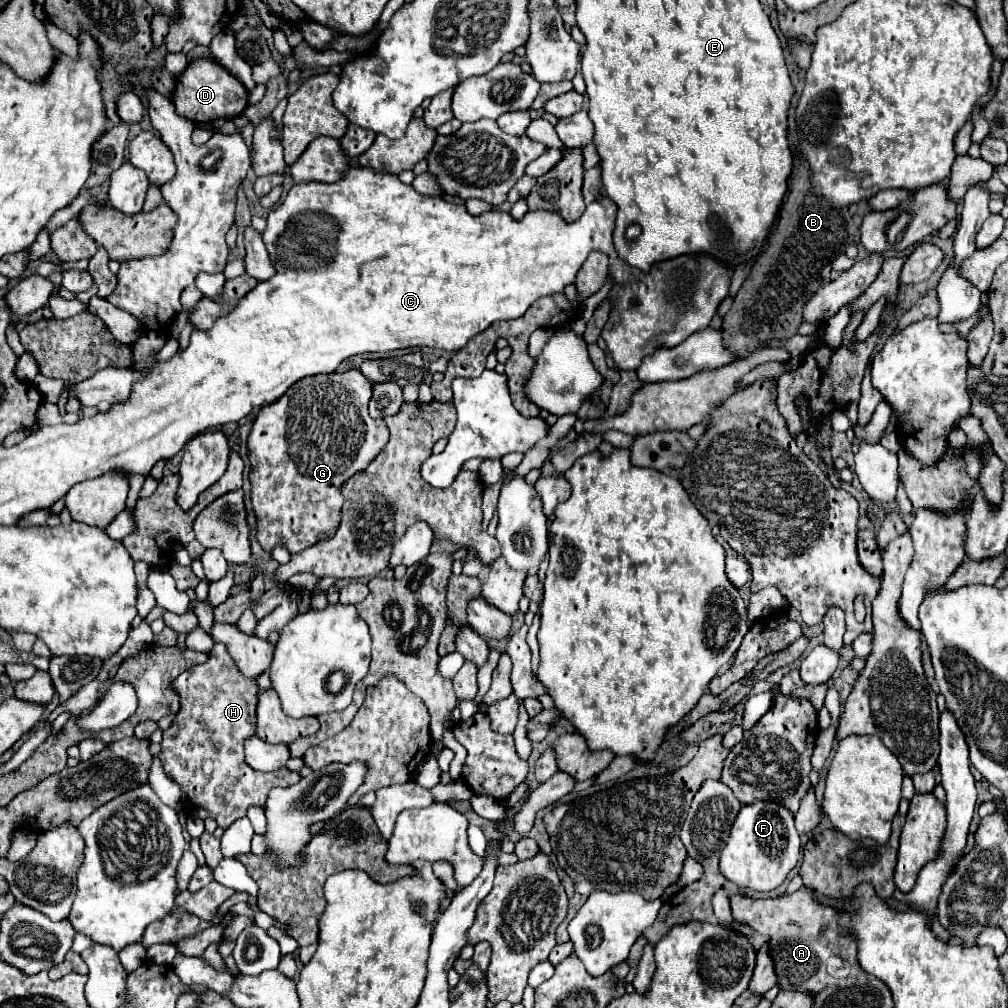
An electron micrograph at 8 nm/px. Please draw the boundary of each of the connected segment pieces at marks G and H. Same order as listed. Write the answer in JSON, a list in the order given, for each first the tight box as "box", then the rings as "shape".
[{"box":[248,370,388,554],"shape":[[[346,370],[346,372],[332,372],[332,374],[318,374],[318,376],[308,376],[298,380],[290,390],[286,390],[284,396],[280,396],[276,402],[262,406],[262,410],[258,412],[258,418],[252,426],[250,438],[248,438],[248,458],[252,464],[252,472],[250,472],[250,482],[252,482],[252,504],[254,504],[254,512],[258,516],[258,540],[262,544],[264,550],[274,550],[278,544],[284,544],[292,554],[302,552],[304,548],[316,544],[320,540],[322,534],[330,536],[336,532],[338,524],[340,524],[340,508],[344,498],[338,494],[338,488],[354,474],[362,472],[364,468],[368,468],[368,464],[376,458],[376,454],[380,452],[380,448],[388,442],[388,428],[384,424],[384,420],[374,420],[368,414],[368,402],[372,396],[372,382],[368,382],[368,378],[364,378],[364,374],[360,370]]]},{"box":[158,644,300,828],"shape":[[[214,644],[208,660],[200,666],[192,666],[184,670],[178,678],[172,680],[172,690],[180,696],[180,710],[174,716],[174,722],[168,730],[164,730],[162,750],[158,754],[164,772],[182,788],[182,808],[188,810],[190,816],[196,818],[214,818],[220,828],[228,828],[234,820],[246,816],[250,806],[266,806],[268,792],[276,786],[288,788],[300,782],[300,774],[288,768],[276,772],[258,772],[252,770],[244,762],[244,742],[256,732],[256,706],[258,706],[258,684],[252,678],[244,678],[240,670],[236,670],[236,662],[222,644]]]}]

